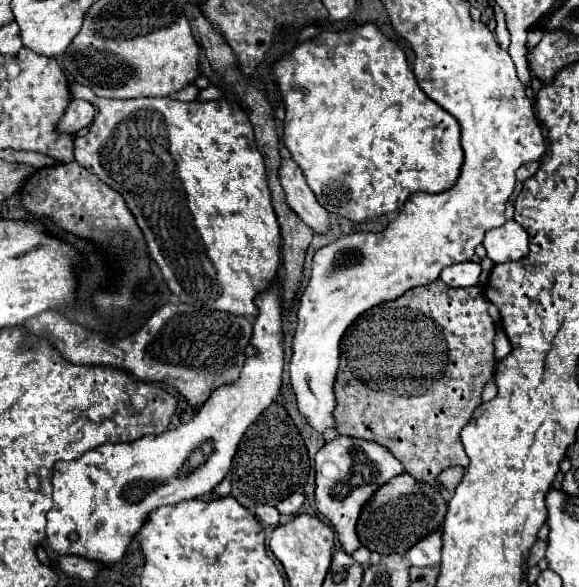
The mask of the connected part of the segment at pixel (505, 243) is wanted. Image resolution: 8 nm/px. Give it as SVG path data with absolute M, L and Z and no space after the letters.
M507 220L503 226L493 228L485 234L483 246L487 250L487 256L495 262L515 262L527 256L529 252L529 236L527 232L515 222Z

